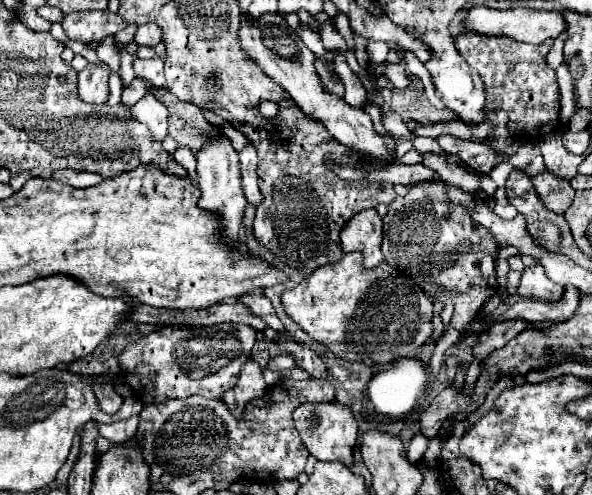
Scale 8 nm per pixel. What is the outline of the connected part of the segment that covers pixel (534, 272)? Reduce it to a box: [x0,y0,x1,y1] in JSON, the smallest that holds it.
[517,264,563,302]

